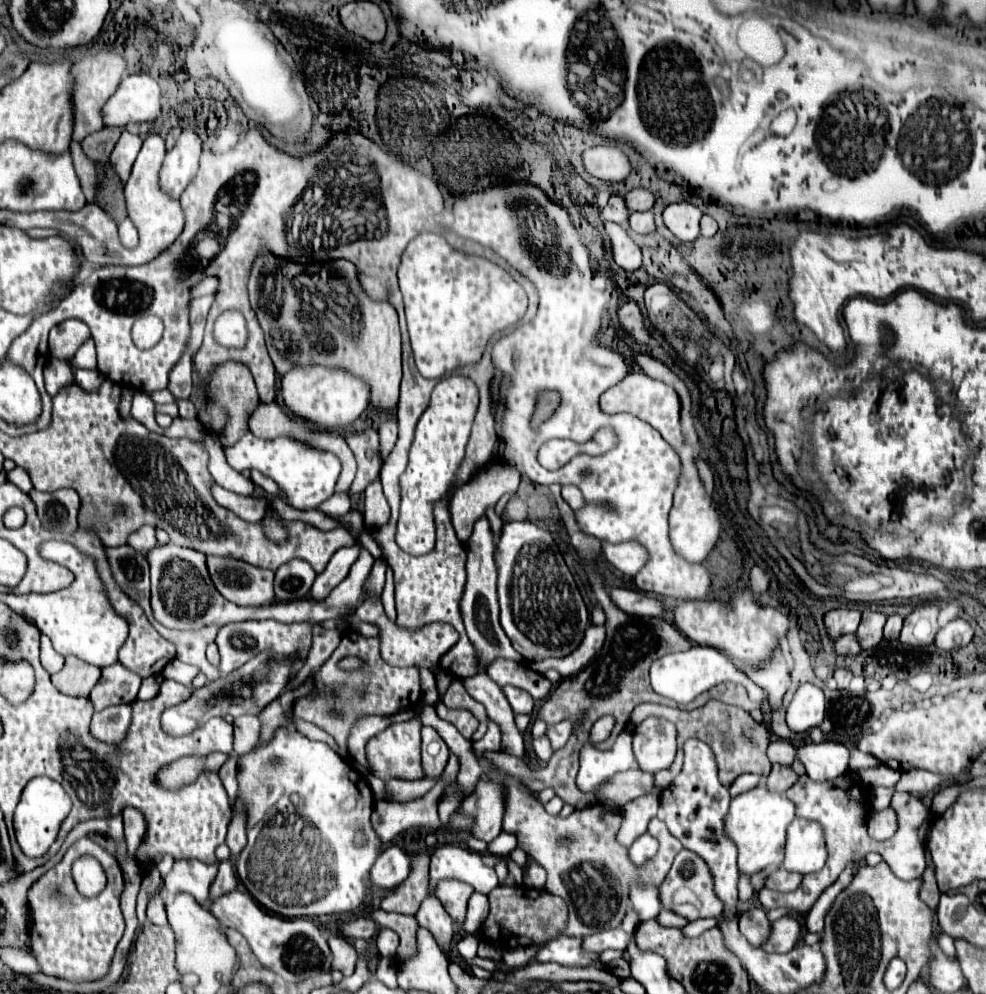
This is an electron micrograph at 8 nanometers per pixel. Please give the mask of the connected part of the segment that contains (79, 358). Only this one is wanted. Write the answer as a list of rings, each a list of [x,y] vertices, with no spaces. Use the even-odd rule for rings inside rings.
[[[89,337],[67,363],[71,369],[97,369],[97,351],[93,337]]]

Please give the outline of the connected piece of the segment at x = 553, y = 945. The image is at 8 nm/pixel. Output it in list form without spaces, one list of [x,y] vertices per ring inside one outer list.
[[[559,935],[547,941],[537,955],[539,963],[559,963],[559,965],[575,965],[575,967],[591,967],[597,959],[591,959],[591,951],[581,947],[583,939],[573,939]]]

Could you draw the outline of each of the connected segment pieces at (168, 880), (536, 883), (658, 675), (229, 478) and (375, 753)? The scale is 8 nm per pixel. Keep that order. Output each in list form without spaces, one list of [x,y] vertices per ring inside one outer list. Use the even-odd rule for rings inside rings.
[[[179,859],[173,869],[163,875],[163,889],[169,893],[191,893],[199,905],[207,905],[209,887],[215,879],[217,865],[205,865],[195,859]]]
[[[535,861],[527,863],[525,865],[525,873],[523,873],[523,883],[529,885],[529,887],[535,887],[535,889],[543,889],[543,885],[545,885],[545,871],[543,871],[543,867],[537,865]]]
[[[693,645],[685,653],[671,653],[671,655],[657,659],[649,669],[649,677],[651,677],[651,687],[655,693],[665,695],[677,703],[689,703],[697,695],[701,695],[701,693],[705,693],[705,691],[713,689],[715,685],[721,685],[721,683],[743,685],[753,701],[765,701],[767,699],[765,689],[751,683],[743,673],[733,673],[733,663],[723,653],[719,653],[713,647],[703,647],[703,645]]]
[[[207,433],[203,439],[205,451],[209,455],[209,473],[215,479],[217,485],[221,485],[227,491],[245,495],[245,497],[253,497],[255,495],[255,483],[251,479],[245,479],[241,473],[237,473],[235,469],[231,469],[227,465],[227,461],[223,461],[223,447],[219,443],[217,435]]]
[[[409,719],[405,723],[393,725],[387,731],[375,735],[367,747],[367,763],[371,773],[381,779],[403,779],[403,781],[417,781],[425,777],[423,765],[421,765],[421,721],[419,719]]]

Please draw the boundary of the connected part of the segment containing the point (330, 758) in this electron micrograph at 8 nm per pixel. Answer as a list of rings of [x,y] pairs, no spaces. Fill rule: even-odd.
[[[279,729],[279,733],[275,733],[275,737],[271,739],[271,743],[267,743],[267,747],[255,749],[253,753],[247,753],[239,759],[239,799],[243,799],[245,809],[247,809],[247,845],[245,849],[237,855],[235,865],[237,865],[237,873],[241,877],[241,881],[245,883],[247,891],[261,903],[265,905],[269,911],[283,915],[283,917],[321,917],[321,915],[345,915],[345,913],[355,913],[367,899],[367,895],[371,895],[375,891],[369,871],[381,851],[381,839],[375,833],[373,825],[371,825],[371,807],[373,807],[373,793],[371,787],[365,779],[361,779],[361,775],[347,763],[343,761],[329,745],[319,743],[319,741],[297,741],[297,751],[289,751],[287,749],[287,729]],[[363,829],[367,833],[367,845],[365,847],[355,847],[353,845],[353,837],[355,831]]]

